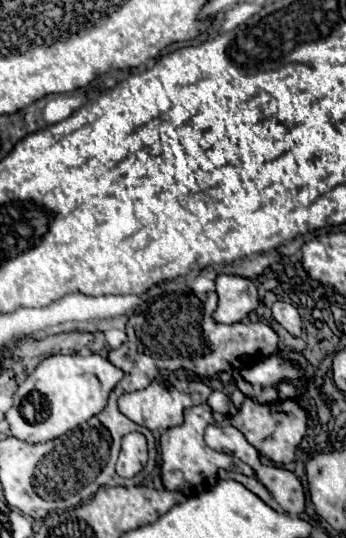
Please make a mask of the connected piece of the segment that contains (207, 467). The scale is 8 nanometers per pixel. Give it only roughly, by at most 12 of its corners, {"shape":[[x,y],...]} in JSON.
{"shape":[[207,404],[185,410],[161,444],[167,490],[197,496],[217,470],[253,474],[241,460],[205,448],[215,424]]}

